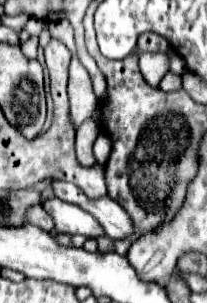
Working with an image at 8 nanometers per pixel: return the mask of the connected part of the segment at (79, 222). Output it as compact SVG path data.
M50 198L50 200L42 202L42 208L52 216L56 232L84 234L88 238L104 234L104 230L98 226L98 222L90 214L84 214L84 210L78 206L72 206L58 198Z

